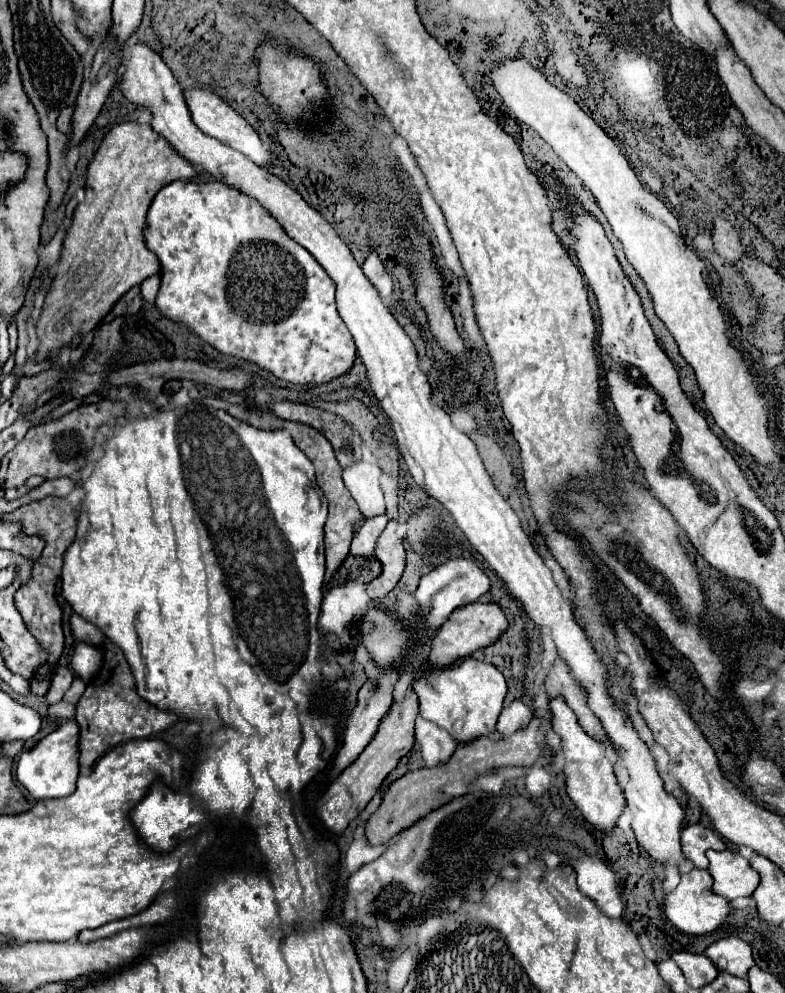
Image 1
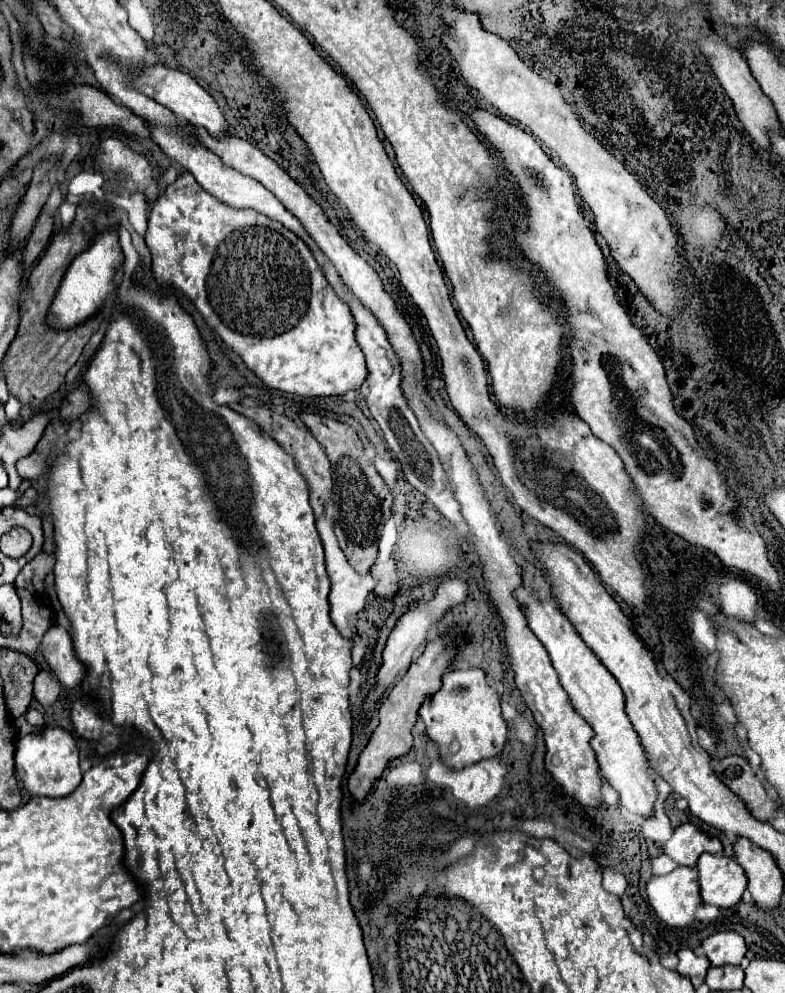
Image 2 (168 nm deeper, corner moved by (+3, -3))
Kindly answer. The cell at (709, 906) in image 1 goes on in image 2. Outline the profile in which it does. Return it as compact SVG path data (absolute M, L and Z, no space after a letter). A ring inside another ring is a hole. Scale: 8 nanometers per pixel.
M677 867L669 875L647 881L647 899L657 917L671 927L689 927L695 923L695 911L701 907L697 869Z

